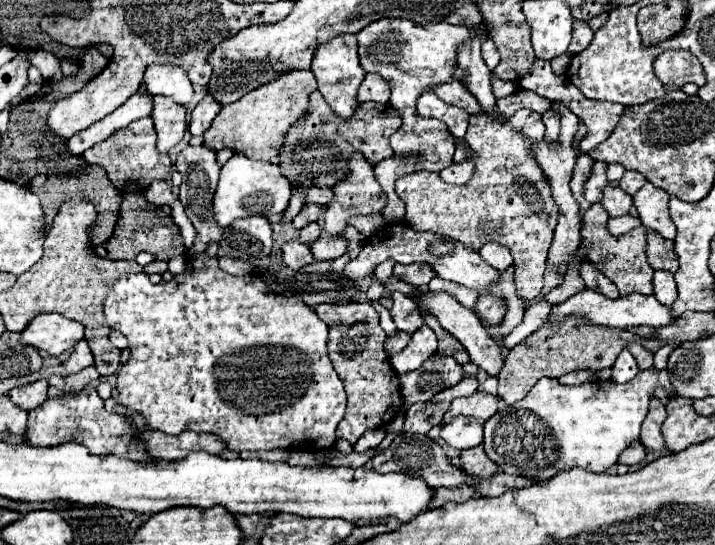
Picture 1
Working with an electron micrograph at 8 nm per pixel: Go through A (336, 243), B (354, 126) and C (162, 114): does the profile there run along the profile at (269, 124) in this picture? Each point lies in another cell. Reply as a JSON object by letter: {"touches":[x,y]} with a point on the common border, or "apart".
{"A":"apart","B":{"touches":[295,124]},"C":"apart"}

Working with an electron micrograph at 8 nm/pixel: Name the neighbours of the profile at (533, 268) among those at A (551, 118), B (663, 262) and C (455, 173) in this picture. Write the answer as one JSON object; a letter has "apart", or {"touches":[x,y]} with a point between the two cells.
{"A":{"touches":[544,127]},"B":"apart","C":{"touches":[457,184]}}

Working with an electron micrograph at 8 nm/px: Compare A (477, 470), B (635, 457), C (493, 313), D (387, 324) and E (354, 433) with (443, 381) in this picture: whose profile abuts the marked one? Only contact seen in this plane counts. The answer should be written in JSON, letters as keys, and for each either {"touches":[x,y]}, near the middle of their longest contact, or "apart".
{"A":"apart","B":"apart","C":"apart","D":"apart","E":{"touches":[400,393]}}

